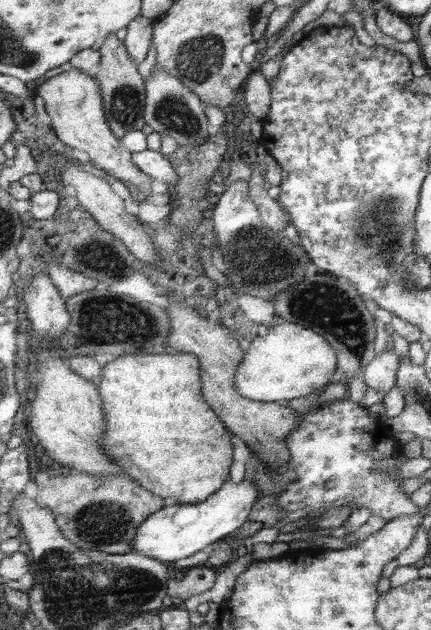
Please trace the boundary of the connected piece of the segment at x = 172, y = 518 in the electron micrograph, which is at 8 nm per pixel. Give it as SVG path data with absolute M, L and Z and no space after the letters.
M228 478L222 489L212 494L206 501L192 504L176 503L166 506L146 519L139 527L132 549L136 553L159 559L165 564L196 555L198 551L208 549L210 543L221 541L240 529L248 521L252 509L258 501L260 490L254 480L236 483Z

